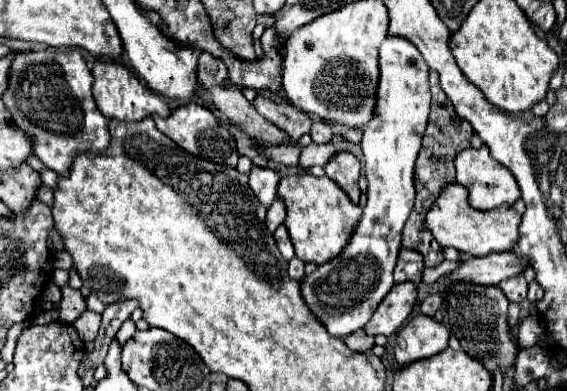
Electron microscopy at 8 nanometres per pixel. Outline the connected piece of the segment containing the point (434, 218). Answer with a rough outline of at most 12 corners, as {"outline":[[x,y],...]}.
{"outline":[[445,185],[425,227],[443,247],[485,257],[511,251],[521,215],[477,211]]}

